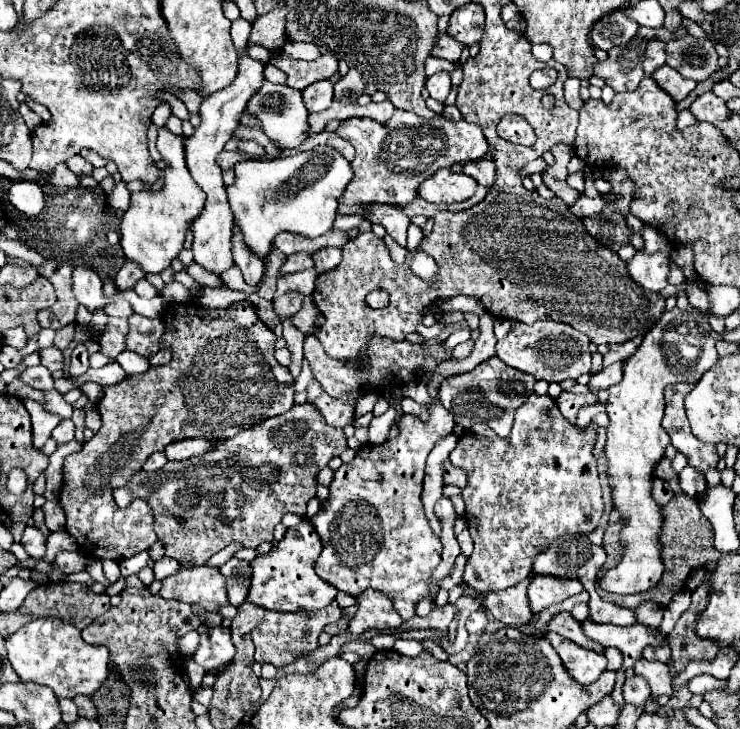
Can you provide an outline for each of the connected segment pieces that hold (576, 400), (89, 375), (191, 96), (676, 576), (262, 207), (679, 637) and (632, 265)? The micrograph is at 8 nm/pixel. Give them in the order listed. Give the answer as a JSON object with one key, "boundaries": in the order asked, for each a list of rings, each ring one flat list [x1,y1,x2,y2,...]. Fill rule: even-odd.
{"boundaries":[[[561,392,561,396,557,398,557,406,561,410,561,414,565,416,567,422,575,424,575,418,577,418,577,412,581,406,587,406,587,404,595,404,597,402,597,396,593,396,591,392,587,394,573,394,573,392]],[[109,362,107,366,97,368,97,370,89,368,85,374,73,378,73,384,75,384,75,386,81,386,81,384,85,384,85,382,97,382,97,384,101,384,101,386,109,386,109,384,113,384,113,382,121,382,121,378,125,378,125,376,127,376,127,374,125,374,125,370,119,366,119,362]],[[189,90,189,94,177,94,177,98,185,102,185,106,189,108,191,114,199,114,199,106,201,106,203,98,195,90]],[[663,458,663,460,657,464,655,476,661,476,663,480,667,480,669,486,671,486,671,490,675,492,673,500,669,500,669,504,665,504,665,506,661,508,661,516,663,516,663,520,665,520,665,524,663,524,663,528,661,528,661,536,659,536,659,542,661,542,661,546,663,546,663,550,661,550,661,560,663,560,663,564,665,564,665,572,663,572,663,576,661,576,661,582,659,582,655,588,651,588,651,590,647,590,647,592,643,592,643,594,634,595,609,594,609,592,605,592,605,590,601,590,601,588,597,586,597,592,605,602,611,602,611,604,617,604,617,606,629,608,629,610,635,610,635,608,637,608,643,600,647,600,647,598,653,600,653,602,657,602,657,604,661,604,661,606,667,606,667,604,671,602,671,598,685,588,685,580,687,580,687,576,689,576,691,570,703,568,705,564,713,564,713,562,715,562,713,528,711,528,711,524,707,522,707,518,701,514,697,500,693,500,693,498,689,498,689,496,685,496,685,494,681,492,677,478,673,476,673,478,669,480,669,476,667,476,667,458]],[[319,146,289,158,245,160,235,164,235,182,225,186,235,226,243,234,245,246,265,258,273,240,281,232,293,232,307,238,325,234,337,216,337,198,353,178,351,164,331,146]],[[705,570,705,578,697,590,691,594,691,606,683,612,677,626,669,634,669,648,673,658,673,668,677,672,671,672,671,678,675,678,693,658,701,660,713,660,719,652,717,642,709,642,707,638,701,638,695,634,695,620,703,614,707,600,709,600,709,578,711,570]],[[639,250,633,260,627,262,627,268,631,272,631,278,653,292,659,292,667,286,667,278,669,278,669,256,655,252,655,254,647,254,643,250]]]}

